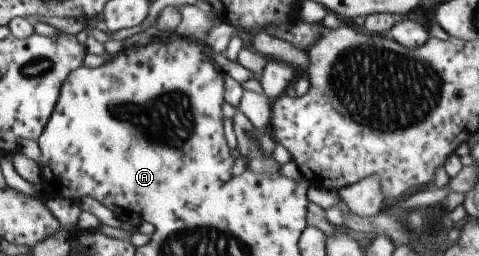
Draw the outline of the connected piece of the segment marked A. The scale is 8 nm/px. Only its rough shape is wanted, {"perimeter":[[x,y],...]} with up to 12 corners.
{"perimeter":[[174,33],[62,82],[42,186],[154,227],[231,178],[223,76]]}

